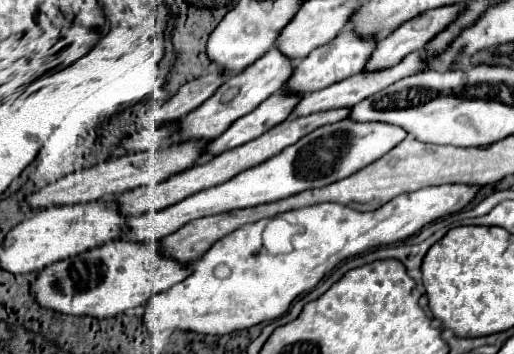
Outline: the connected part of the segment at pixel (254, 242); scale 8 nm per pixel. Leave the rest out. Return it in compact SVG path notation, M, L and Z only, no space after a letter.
M452 183L442 187L426 187L410 195L398 195L398 199L392 199L376 211L356 211L338 203L320 203L314 207L294 209L282 217L300 225L302 233L292 239L294 251L286 255L272 255L264 247L262 231L268 223L266 219L248 223L246 227L230 233L226 239L220 239L198 263L190 263L190 277L168 291L154 295L154 299L146 303L144 323L150 331L186 329L204 335L226 335L248 329L262 321L276 319L298 295L312 291L316 283L342 259L350 259L382 245L406 241L424 225L444 215L458 213L470 205L478 191L480 187L476 185Z

